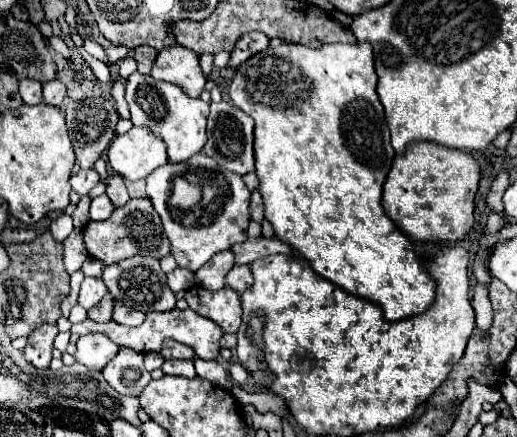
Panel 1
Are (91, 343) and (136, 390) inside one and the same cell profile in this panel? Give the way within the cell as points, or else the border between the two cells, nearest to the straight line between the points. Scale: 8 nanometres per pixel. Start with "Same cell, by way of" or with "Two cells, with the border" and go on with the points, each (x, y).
Two cells, with the border (101, 371), (104, 370), (106, 364), (108, 364), (110, 360), (114, 359), (114, 356), (117, 356), (119, 354), (120, 347)

